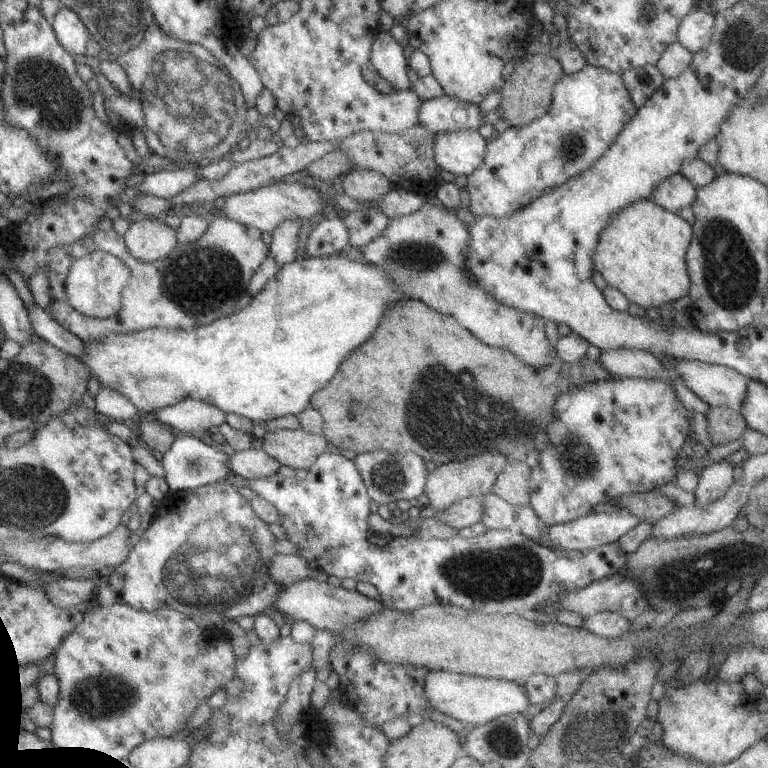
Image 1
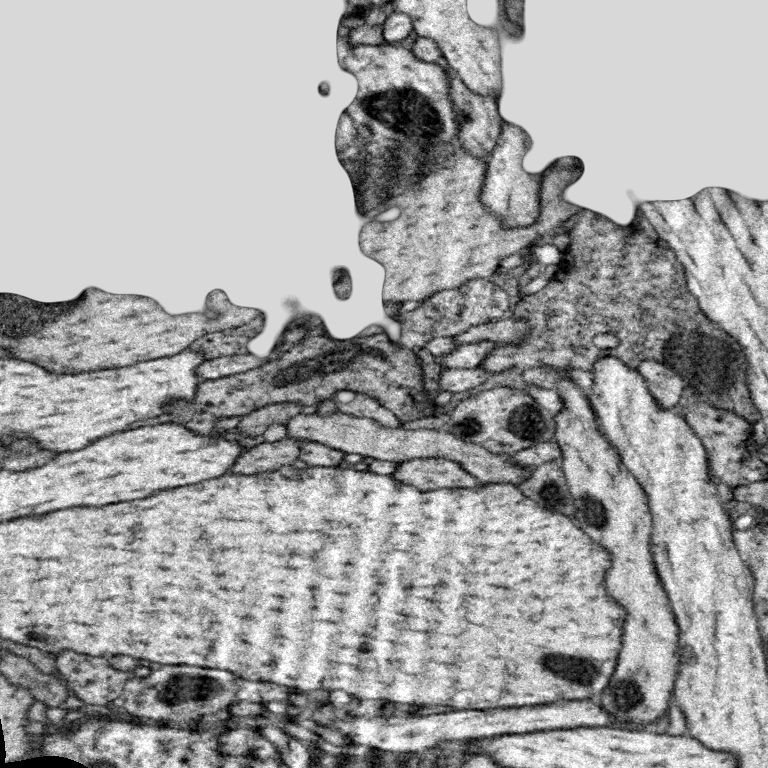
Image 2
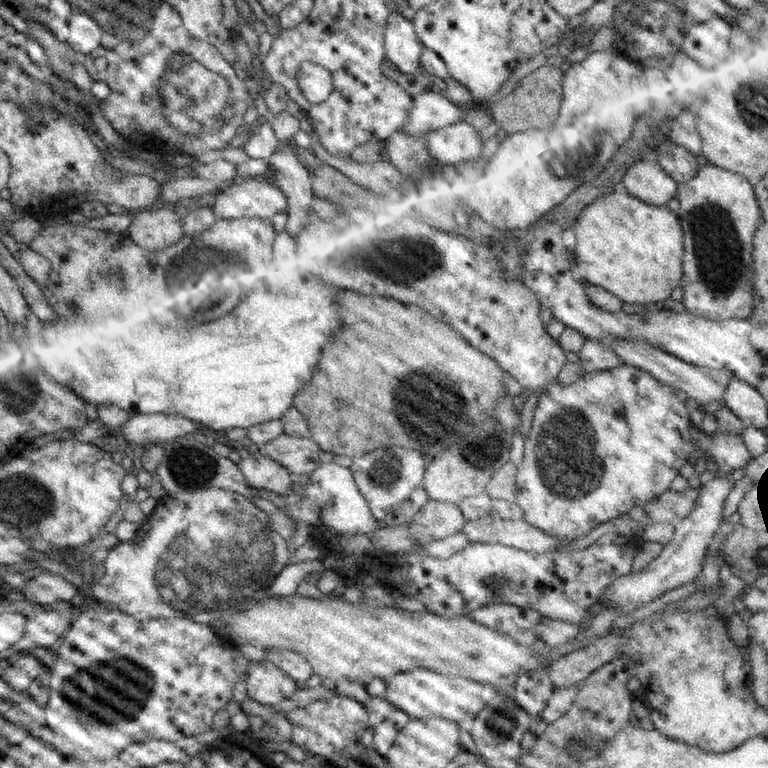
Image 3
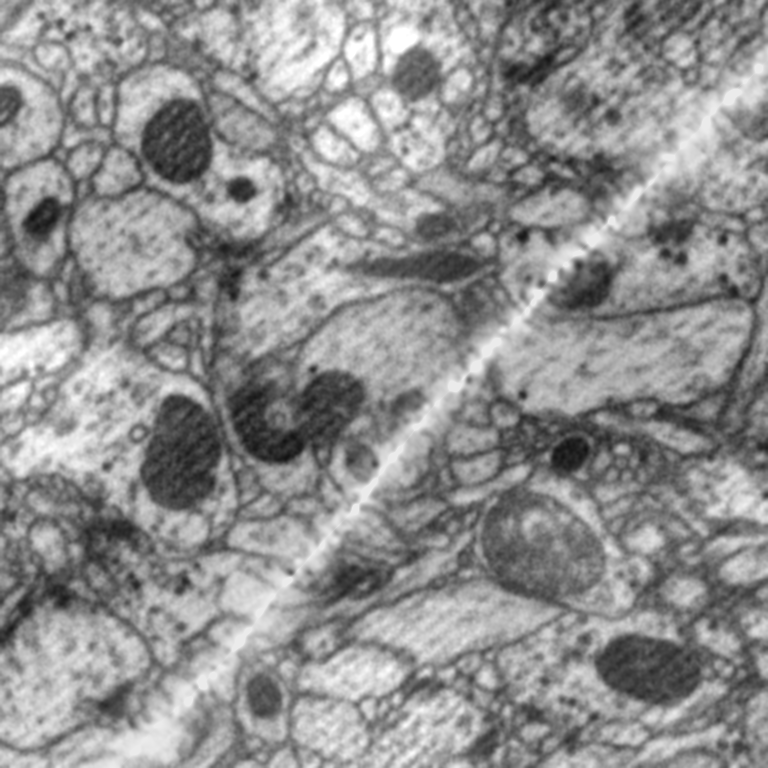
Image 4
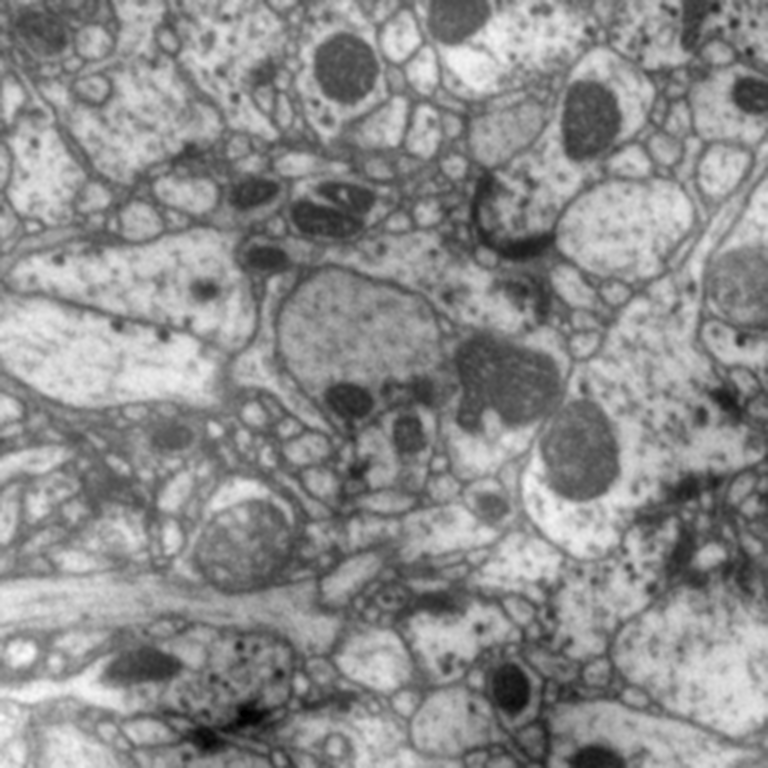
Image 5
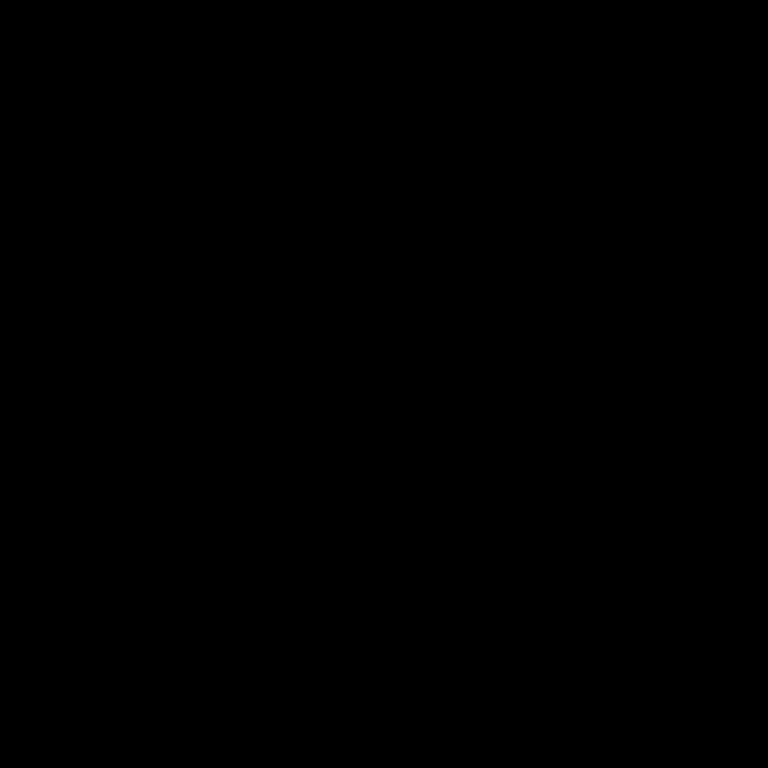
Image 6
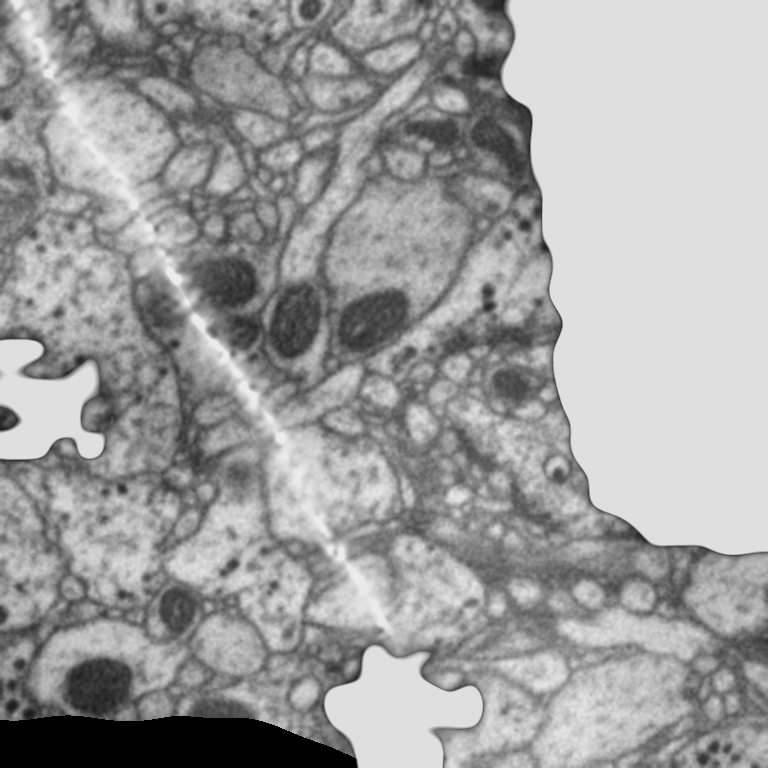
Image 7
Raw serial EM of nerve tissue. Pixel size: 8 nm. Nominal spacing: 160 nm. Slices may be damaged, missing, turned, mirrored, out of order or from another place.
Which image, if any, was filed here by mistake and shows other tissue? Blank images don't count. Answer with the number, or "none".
2

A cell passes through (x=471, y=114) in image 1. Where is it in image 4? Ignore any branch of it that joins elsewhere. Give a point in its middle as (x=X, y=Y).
(x=352, y=118)

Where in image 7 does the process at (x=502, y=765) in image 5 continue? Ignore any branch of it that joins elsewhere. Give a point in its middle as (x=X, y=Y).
(x=155, y=710)

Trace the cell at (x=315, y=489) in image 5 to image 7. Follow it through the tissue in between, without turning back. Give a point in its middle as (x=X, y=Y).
(x=344, y=421)

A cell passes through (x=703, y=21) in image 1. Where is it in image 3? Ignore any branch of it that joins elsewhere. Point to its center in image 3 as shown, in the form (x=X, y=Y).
(x=704, y=43)

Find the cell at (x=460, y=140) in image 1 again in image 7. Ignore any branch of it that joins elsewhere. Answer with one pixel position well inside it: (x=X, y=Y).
(x=324, y=59)

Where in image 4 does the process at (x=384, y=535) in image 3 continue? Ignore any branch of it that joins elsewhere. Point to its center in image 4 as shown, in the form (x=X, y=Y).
(x=419, y=516)

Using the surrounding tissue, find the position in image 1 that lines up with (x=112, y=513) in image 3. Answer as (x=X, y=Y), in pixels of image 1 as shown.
(x=121, y=509)

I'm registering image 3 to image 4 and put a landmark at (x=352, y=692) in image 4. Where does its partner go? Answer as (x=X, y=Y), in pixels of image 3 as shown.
(x=412, y=703)

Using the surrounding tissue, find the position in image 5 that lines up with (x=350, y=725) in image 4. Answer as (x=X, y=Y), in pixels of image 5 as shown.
(x=423, y=732)

